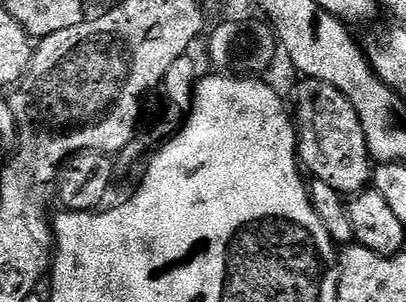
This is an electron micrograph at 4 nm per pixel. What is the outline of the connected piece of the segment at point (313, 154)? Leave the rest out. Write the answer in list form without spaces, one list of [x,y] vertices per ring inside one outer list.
[[[307,78],[299,82],[301,84],[293,90],[293,101],[291,100],[294,105],[299,163],[312,180],[326,182],[326,185],[332,186],[341,194],[359,194],[365,191],[372,178],[374,161],[368,154],[366,134],[354,106],[346,98],[346,94],[330,86],[330,82]]]

